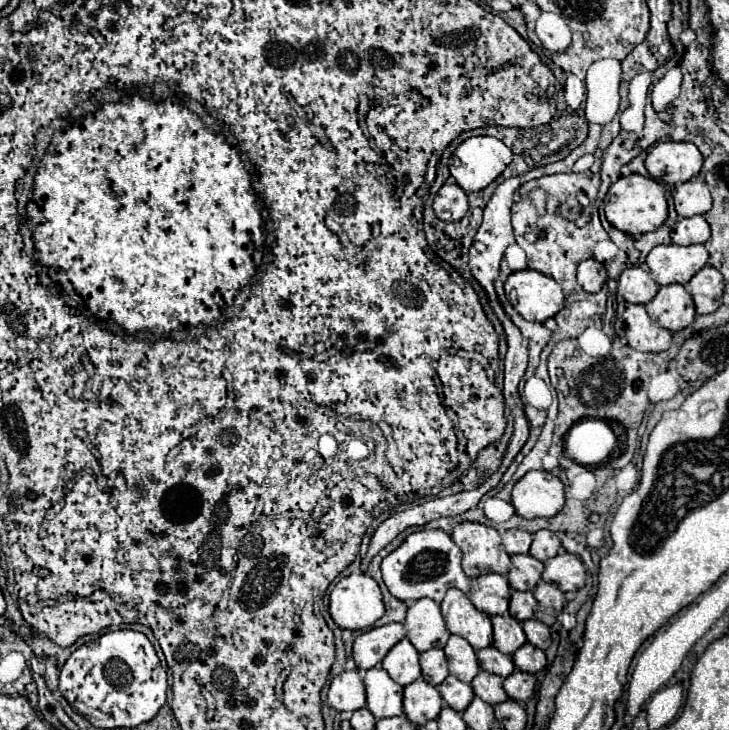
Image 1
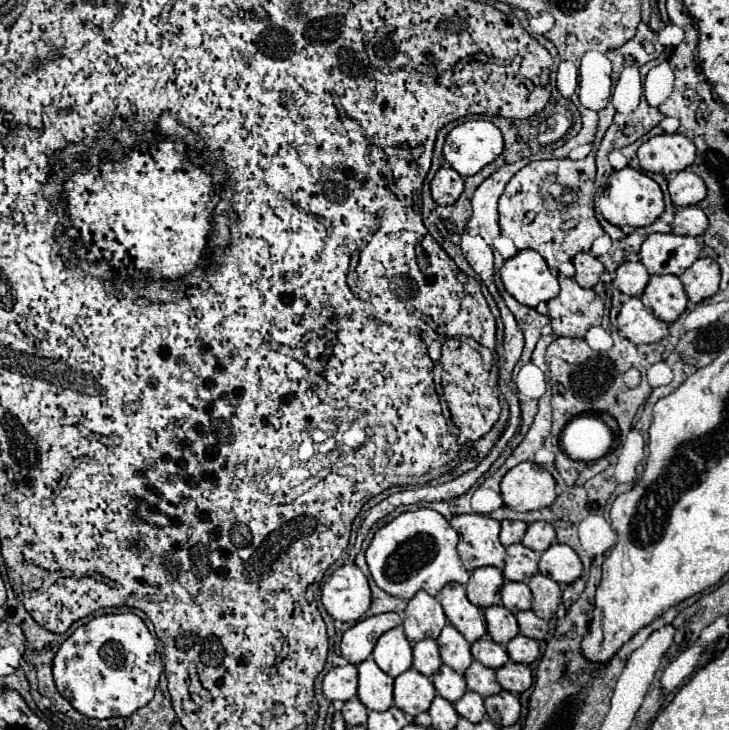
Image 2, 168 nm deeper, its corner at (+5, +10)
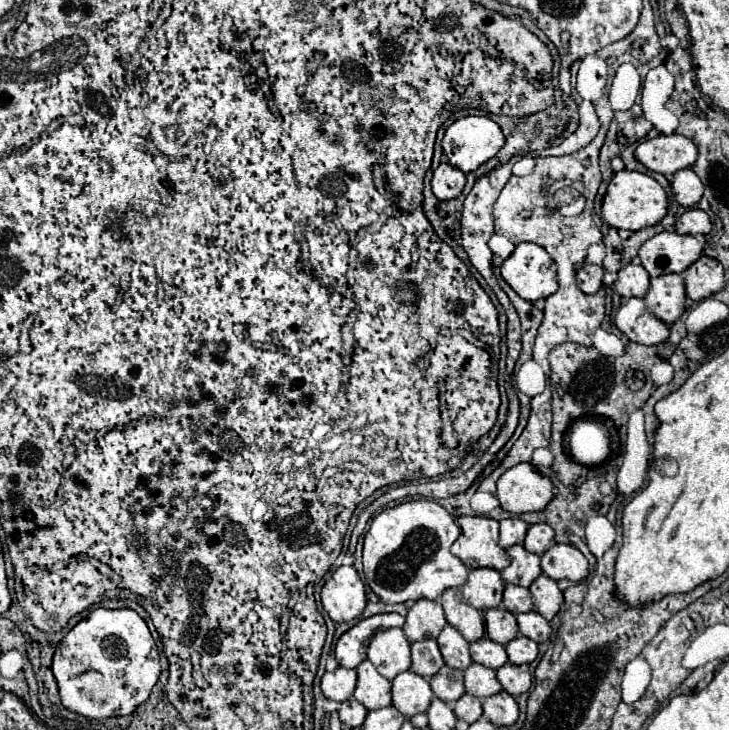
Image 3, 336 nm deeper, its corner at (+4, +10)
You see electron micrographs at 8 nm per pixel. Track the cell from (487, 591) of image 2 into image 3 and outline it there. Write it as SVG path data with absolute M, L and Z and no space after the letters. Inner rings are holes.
M476 568L468 574L468 582L462 586L462 594L470 606L484 612L496 608L502 602L504 580L494 568Z

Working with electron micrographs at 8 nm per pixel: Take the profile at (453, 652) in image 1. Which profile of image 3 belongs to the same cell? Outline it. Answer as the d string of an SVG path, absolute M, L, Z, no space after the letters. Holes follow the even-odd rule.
M450 624L444 626L444 630L438 636L438 646L440 646L440 652L444 656L444 662L450 668L466 670L472 664L472 658L468 652L468 642L454 626L450 626Z

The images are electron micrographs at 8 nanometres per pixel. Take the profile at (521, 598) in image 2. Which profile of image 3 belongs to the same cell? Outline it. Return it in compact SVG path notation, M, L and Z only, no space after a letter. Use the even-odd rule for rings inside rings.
M506 584L504 590L504 606L514 614L522 614L522 612L530 612L532 610L532 596L528 588L516 586L516 584Z

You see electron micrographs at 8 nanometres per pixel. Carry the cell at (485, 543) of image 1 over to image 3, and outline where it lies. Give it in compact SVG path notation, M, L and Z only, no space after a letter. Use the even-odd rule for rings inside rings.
M458 516L456 524L460 526L460 536L452 544L452 554L458 556L468 570L474 568L494 568L494 570L504 570L508 566L508 554L504 548L498 546L498 522L488 518L488 516Z

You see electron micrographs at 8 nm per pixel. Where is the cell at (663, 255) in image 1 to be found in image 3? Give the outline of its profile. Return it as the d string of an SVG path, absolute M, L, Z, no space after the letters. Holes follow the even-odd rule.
M660 232L642 244L638 256L650 276L660 276L682 274L702 256L702 252L704 244L694 236Z

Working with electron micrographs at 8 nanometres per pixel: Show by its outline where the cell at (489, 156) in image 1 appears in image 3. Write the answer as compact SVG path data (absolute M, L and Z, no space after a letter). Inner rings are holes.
M466 116L446 128L442 148L450 164L464 174L476 170L486 160L496 156L504 146L500 126L488 116Z

